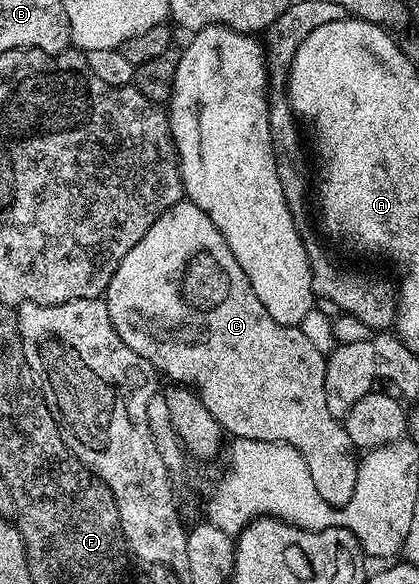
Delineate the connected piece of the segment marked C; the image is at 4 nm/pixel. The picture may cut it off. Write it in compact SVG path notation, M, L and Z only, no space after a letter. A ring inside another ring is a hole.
M180 201L149 225L149 233L117 265L105 302L117 337L152 363L160 376L168 375L172 384L190 387L228 436L293 445L307 463L313 485L325 502L343 508L354 497L360 456L342 422L325 405L324 352L318 351L299 327L277 325L269 317L265 305L257 301L249 277L241 273L237 257L225 245L225 237L195 203Z

